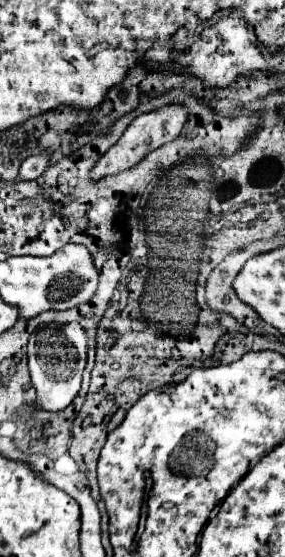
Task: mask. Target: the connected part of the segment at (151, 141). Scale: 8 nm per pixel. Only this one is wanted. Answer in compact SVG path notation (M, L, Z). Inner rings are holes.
M171 103L171 105L165 105L161 109L155 109L155 111L149 111L149 113L143 113L139 117L135 117L129 123L129 127L125 129L125 133L119 137L119 141L93 167L91 179L101 179L105 175L117 175L117 173L137 165L147 153L151 153L153 149L161 147L167 141L173 141L181 133L183 125L187 123L187 117L189 117L189 109L181 103Z

